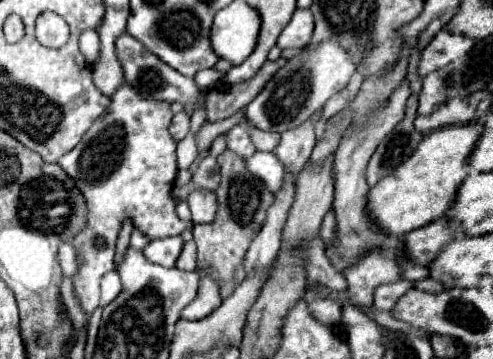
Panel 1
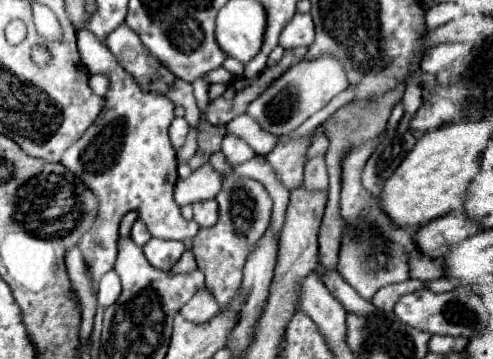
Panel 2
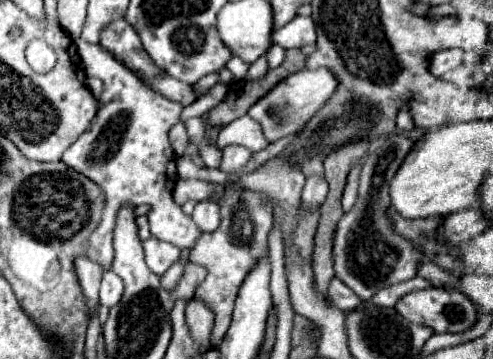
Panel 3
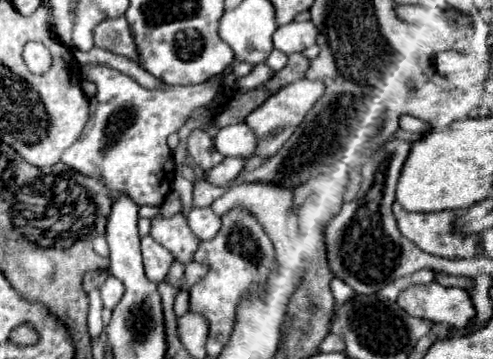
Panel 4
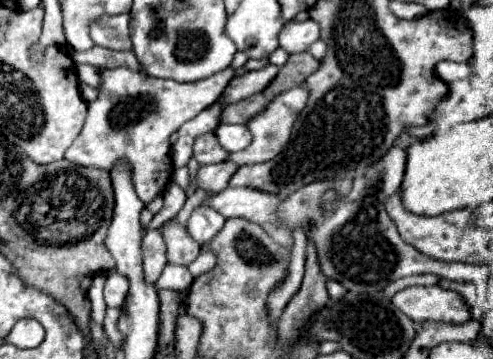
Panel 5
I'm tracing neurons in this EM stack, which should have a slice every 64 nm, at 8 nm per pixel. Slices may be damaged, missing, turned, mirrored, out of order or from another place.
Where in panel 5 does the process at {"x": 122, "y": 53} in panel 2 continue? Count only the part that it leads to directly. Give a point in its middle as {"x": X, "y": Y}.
{"x": 113, "y": 32}

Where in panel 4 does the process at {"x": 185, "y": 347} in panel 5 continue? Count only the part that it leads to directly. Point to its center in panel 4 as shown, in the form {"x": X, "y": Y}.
{"x": 192, "y": 330}

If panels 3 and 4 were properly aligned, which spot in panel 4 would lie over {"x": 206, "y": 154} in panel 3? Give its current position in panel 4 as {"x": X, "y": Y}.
{"x": 204, "y": 157}

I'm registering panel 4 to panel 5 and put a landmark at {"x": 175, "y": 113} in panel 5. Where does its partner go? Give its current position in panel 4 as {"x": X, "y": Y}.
{"x": 173, "y": 116}

